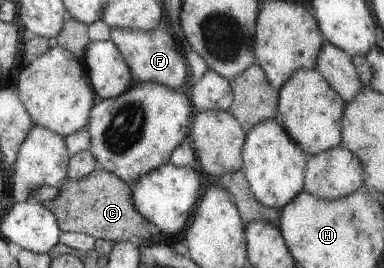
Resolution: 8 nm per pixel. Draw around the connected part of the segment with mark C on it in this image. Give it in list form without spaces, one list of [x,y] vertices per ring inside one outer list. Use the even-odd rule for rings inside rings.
[[[101,168],[79,181],[68,178],[60,188],[56,200],[43,204],[56,217],[58,228],[65,233],[82,233],[93,239],[102,239],[115,244],[121,242],[147,243],[150,240],[150,224],[134,206],[132,188],[121,178]]]

